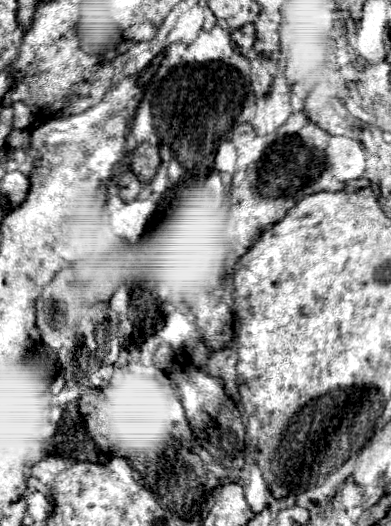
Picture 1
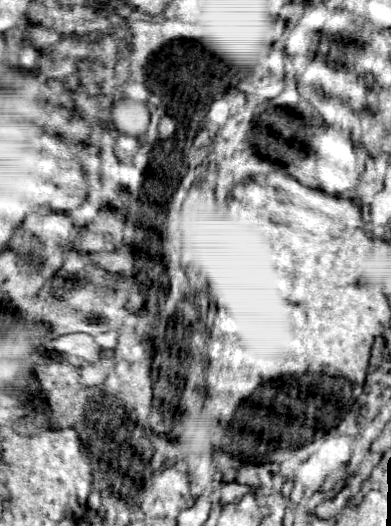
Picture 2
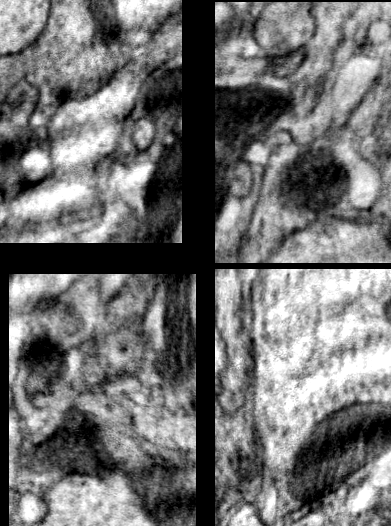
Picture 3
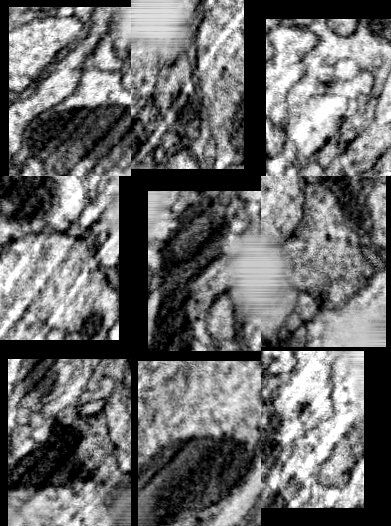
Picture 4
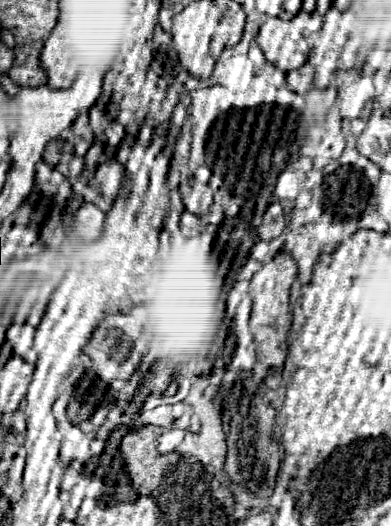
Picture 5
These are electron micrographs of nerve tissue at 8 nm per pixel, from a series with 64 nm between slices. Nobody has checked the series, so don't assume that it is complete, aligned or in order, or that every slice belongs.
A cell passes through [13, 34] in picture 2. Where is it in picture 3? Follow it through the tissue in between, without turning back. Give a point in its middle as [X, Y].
[84, 133]

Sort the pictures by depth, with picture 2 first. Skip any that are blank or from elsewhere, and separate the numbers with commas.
2, 5, 1, 3, 4

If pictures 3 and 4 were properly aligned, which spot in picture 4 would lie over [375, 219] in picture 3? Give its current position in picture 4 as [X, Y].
[85, 228]

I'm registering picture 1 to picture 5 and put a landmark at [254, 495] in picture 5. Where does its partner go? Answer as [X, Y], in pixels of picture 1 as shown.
[226, 462]

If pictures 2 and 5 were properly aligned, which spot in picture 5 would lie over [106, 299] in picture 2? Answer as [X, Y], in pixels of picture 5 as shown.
[182, 371]

